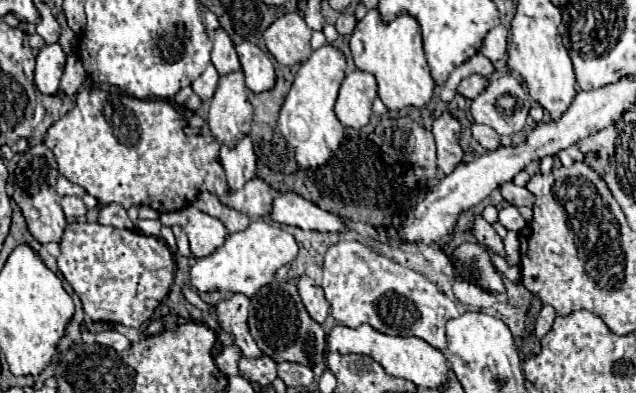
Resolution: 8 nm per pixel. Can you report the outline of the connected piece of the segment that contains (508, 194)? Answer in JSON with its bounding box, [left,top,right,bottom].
[500,181,536,207]

